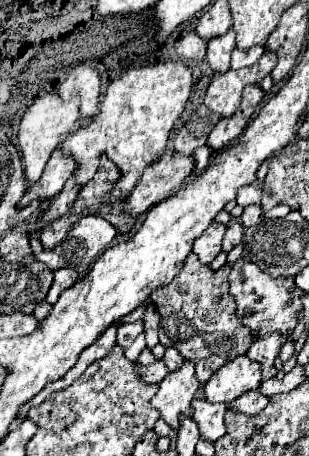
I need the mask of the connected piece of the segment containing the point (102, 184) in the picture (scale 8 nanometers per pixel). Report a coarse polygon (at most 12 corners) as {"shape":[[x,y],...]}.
{"shape":[[105,155],[76,199],[86,199],[95,214],[101,198],[114,187],[120,171]]}

